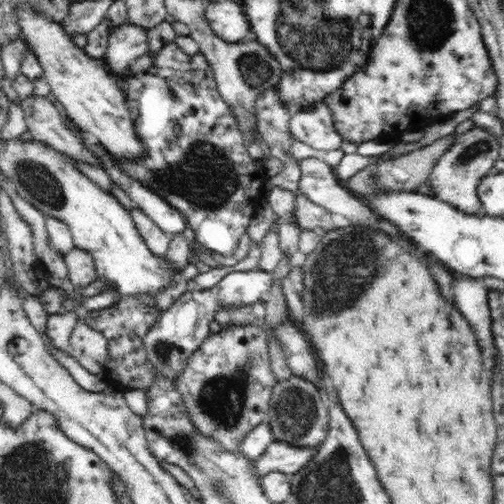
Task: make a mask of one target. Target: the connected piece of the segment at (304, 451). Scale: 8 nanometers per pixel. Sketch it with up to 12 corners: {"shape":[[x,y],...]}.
{"shape":[[275,440],[255,461],[260,478],[294,475],[311,463],[318,446]]}

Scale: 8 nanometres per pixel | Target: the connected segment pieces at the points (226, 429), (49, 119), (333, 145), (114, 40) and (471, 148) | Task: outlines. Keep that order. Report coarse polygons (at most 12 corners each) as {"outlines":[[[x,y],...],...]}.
{"outlines":[[[222,326],[177,388],[198,433],[238,452],[268,420],[269,338]],[[48,97],[20,105],[32,138],[80,162],[102,165]],[[323,101],[288,122],[293,138],[316,150],[344,140]],[[128,22],[112,28],[103,58],[126,73],[148,53],[147,31]],[[474,128],[436,160],[426,185],[462,213],[484,215],[477,195],[494,173],[498,140]]]}

